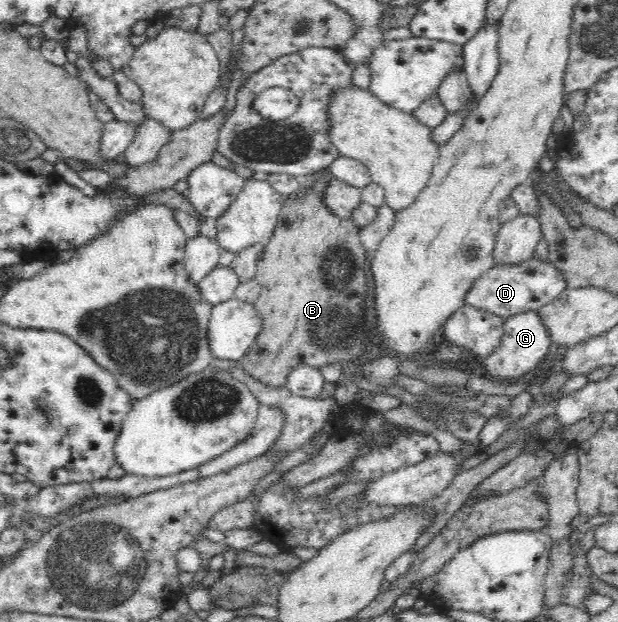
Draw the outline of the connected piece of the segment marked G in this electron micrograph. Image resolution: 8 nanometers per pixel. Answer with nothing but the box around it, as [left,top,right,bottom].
[481,310,551,381]

